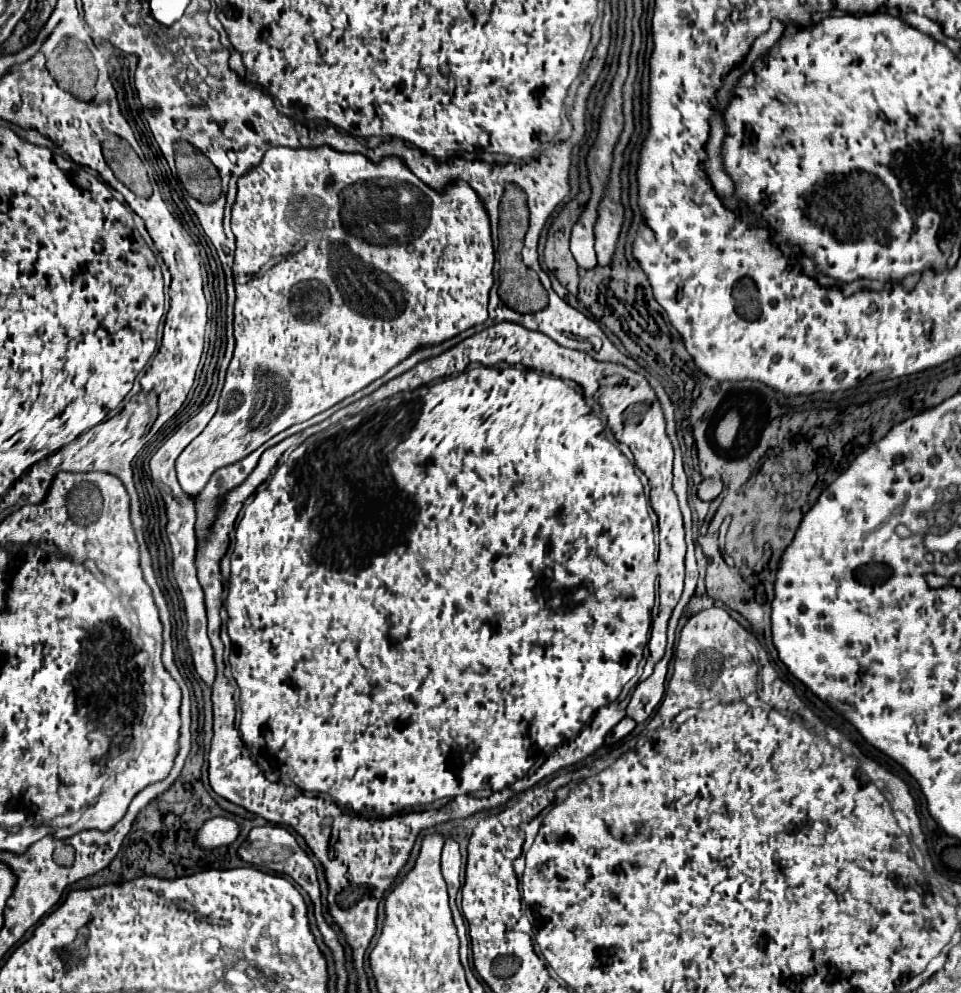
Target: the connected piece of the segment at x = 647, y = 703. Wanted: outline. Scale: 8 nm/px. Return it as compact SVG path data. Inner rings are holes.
M667 649L665 657L657 663L653 675L635 687L633 697L627 705L627 717L633 717L637 723L643 723L655 711L665 691L665 675L669 661L671 661L671 649Z

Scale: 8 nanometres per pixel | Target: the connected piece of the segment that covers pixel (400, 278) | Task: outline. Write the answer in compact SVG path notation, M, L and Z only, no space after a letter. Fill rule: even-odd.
M329 145L311 147L311 149L291 149L291 147L271 147L263 161L255 167L251 167L239 181L237 181L237 199L233 203L233 217L231 217L231 229L237 239L235 249L235 265L233 265L233 279L235 279L235 353L227 369L225 385L219 397L219 409L215 417L209 421L209 425L183 449L183 453L177 457L177 479L185 493L197 495L203 491L209 477L221 469L227 467L243 457L247 457L251 451L261 447L265 441L269 441L273 435L285 431L287 427L295 423L303 423L311 419L313 415L337 405L345 397L361 391L375 379L383 377L389 369L393 369L397 363L413 355L417 349L427 345L439 345L461 331L481 325L487 321L487 303L489 303L489 291L493 287L493 265L495 265L495 249L491 241L491 227L489 227L489 213L485 211L485 203L479 199L477 191L469 187L465 181L453 181L445 187L445 191L433 191L427 183L417 179L407 163L397 157L389 155L383 157L379 163L373 163L361 153L341 153L335 151ZM341 221L351 229L353 235L363 237L367 243L373 243L375 247L389 249L389 267L385 271L329 271L329 251L337 239L341 239Z

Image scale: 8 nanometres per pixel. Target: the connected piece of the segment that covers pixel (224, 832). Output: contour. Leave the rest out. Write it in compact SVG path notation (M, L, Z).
M213 817L213 819L207 819L199 831L195 833L195 845L203 851L213 851L213 849L219 849L219 847L227 847L231 845L237 837L239 837L239 823L235 823L233 819L229 817Z

